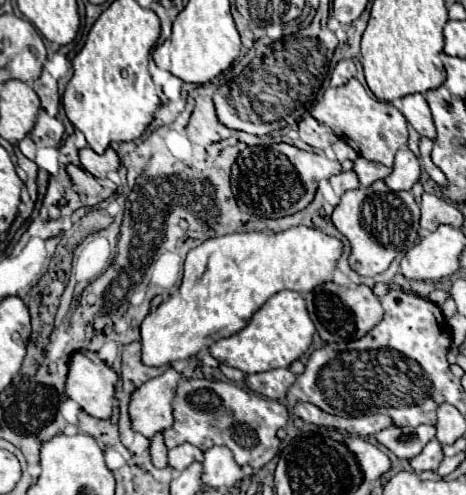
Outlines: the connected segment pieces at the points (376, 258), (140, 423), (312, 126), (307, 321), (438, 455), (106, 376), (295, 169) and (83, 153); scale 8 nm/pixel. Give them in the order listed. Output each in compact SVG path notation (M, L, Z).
M383 180L373 182L367 188L355 188L341 196L331 216L333 226L349 242L349 266L361 276L375 276L389 268L399 252L407 252L419 232L419 206L411 192L393 192Z
M169 368L165 374L141 384L129 400L129 420L131 428L145 438L153 438L157 432L171 428L171 400L175 396L177 380L181 376Z
M309 114L298 123L298 133L302 141L321 150L328 149L338 140L327 125L318 122Z
M281 290L253 314L253 318L247 322L243 330L235 332L233 336L217 340L209 348L209 352L221 364L239 368L245 374L267 372L273 368L287 368L293 360L301 358L311 346L313 332L315 324L307 314L305 300L301 298L301 294L293 290Z
M431 440L431 442L423 448L423 452L421 452L419 456L415 456L415 458L409 460L409 464L411 464L411 468L413 468L415 472L423 472L423 470L437 470L437 466L439 466L441 460L443 460L441 444L439 444L437 440Z
M75 352L69 360L65 394L89 416L109 418L117 374L93 352Z
M289 144L253 146L245 148L235 160L231 170L231 190L243 212L263 218L281 218L307 208L315 196L317 182L331 178L337 172L341 172L337 160L327 160L315 152L305 152Z
M91 148L79 150L79 160L87 172L95 178L105 178L109 172L119 168L119 158L113 148L107 148L105 154L95 154Z

